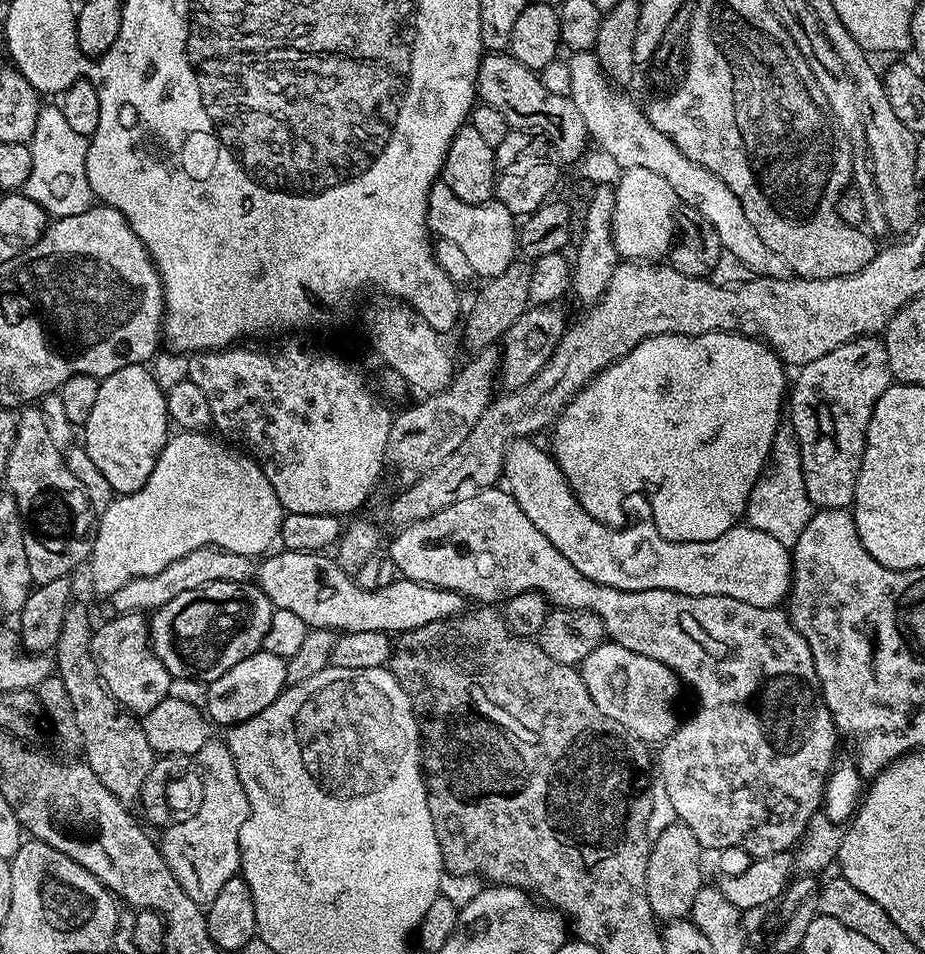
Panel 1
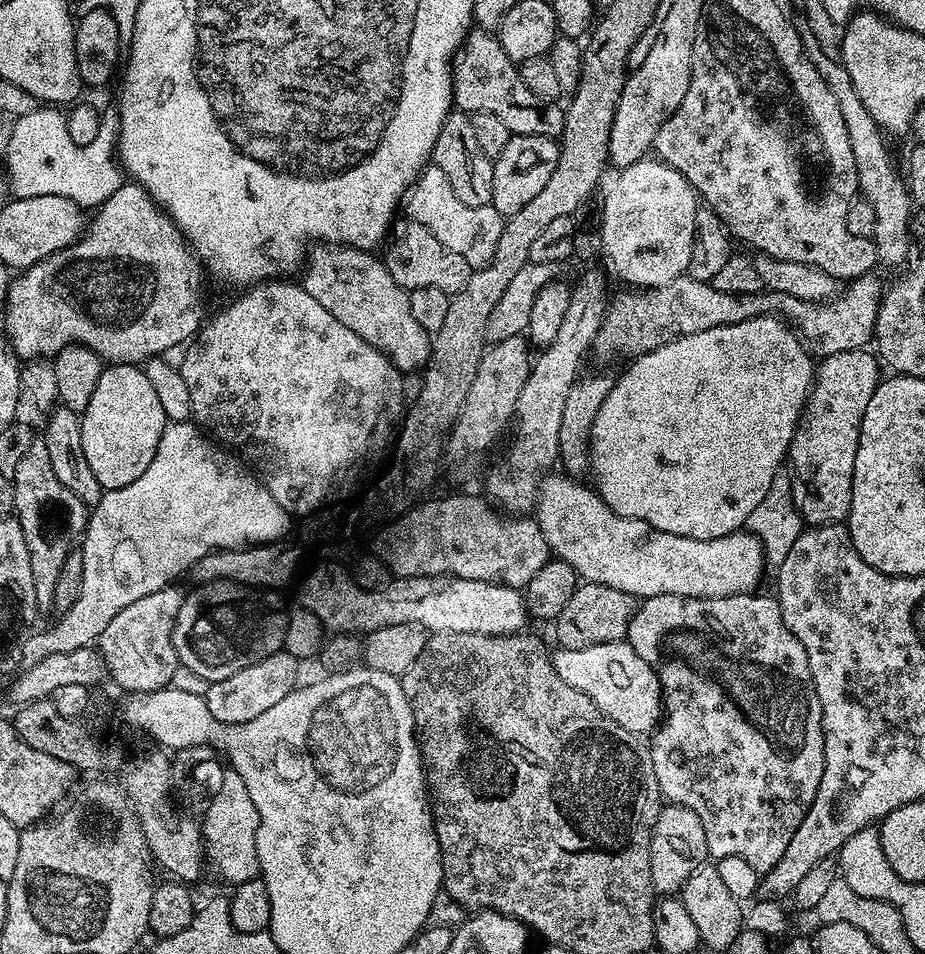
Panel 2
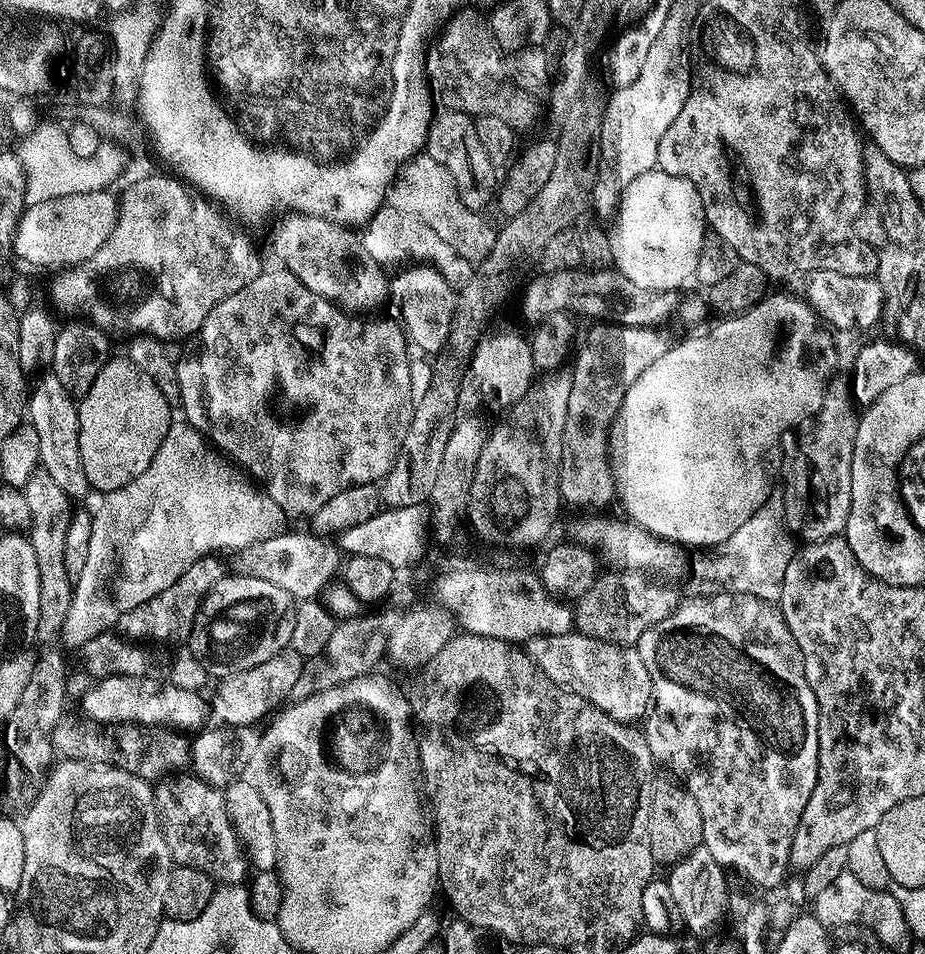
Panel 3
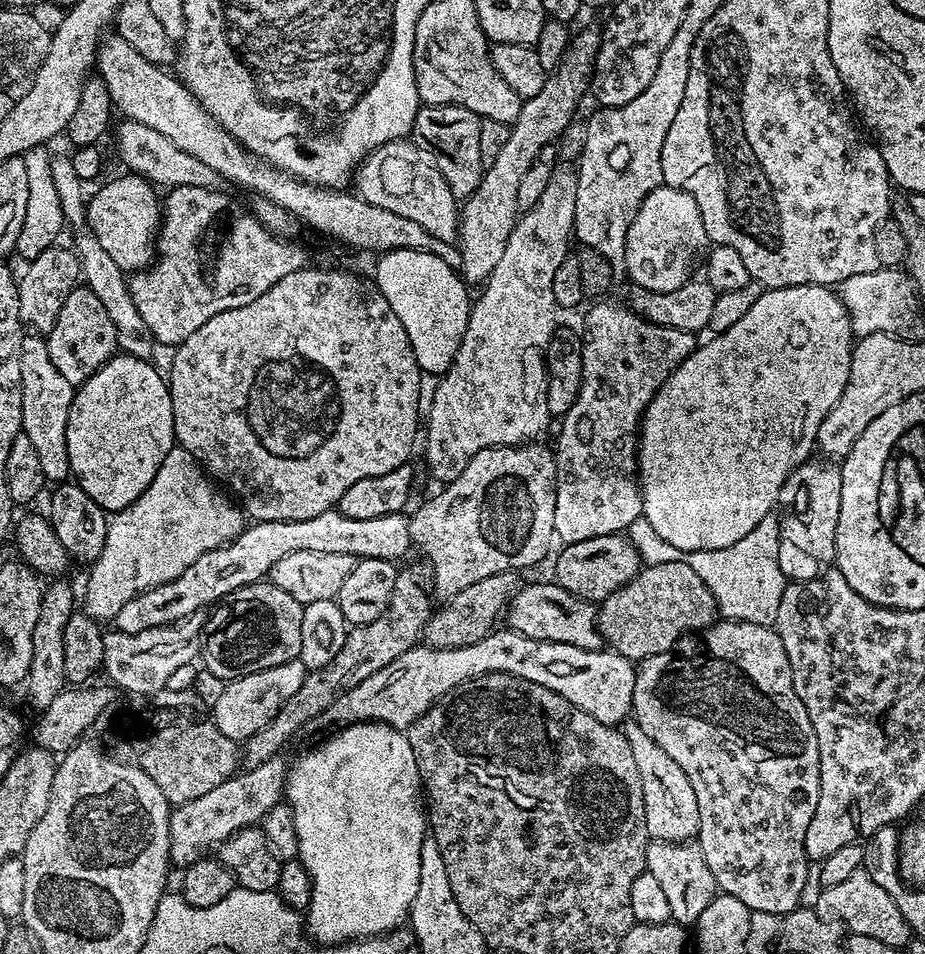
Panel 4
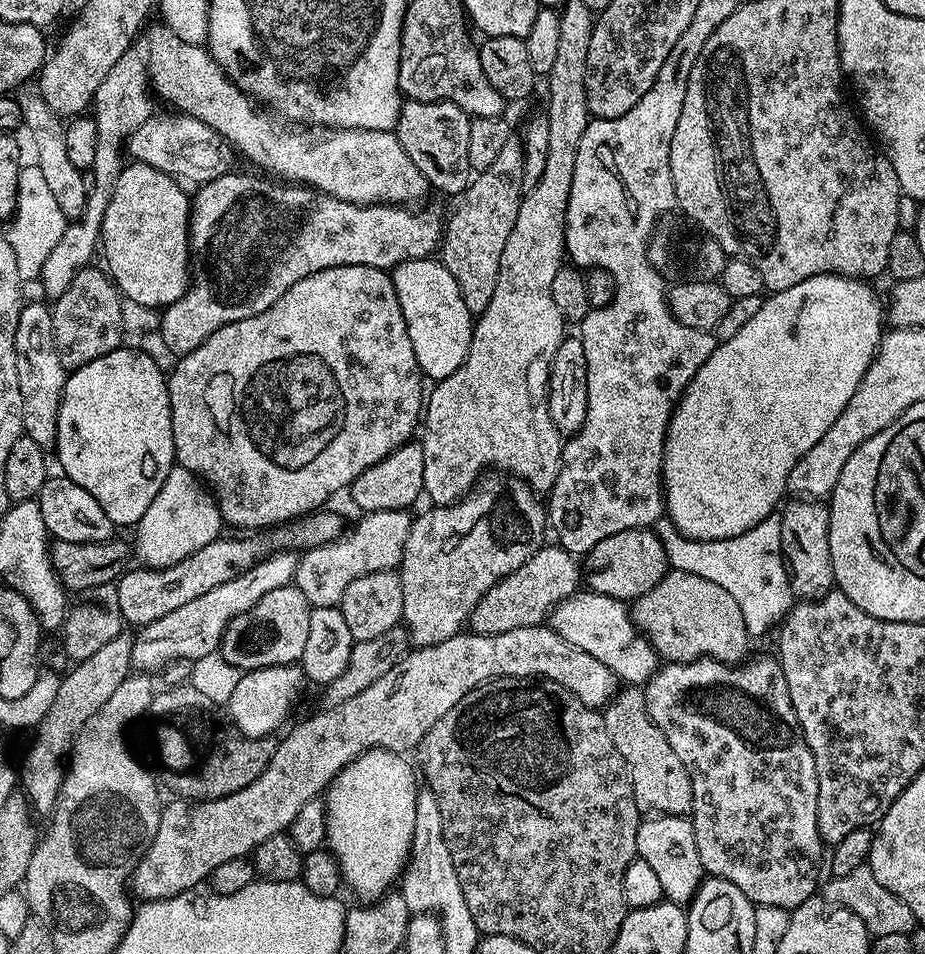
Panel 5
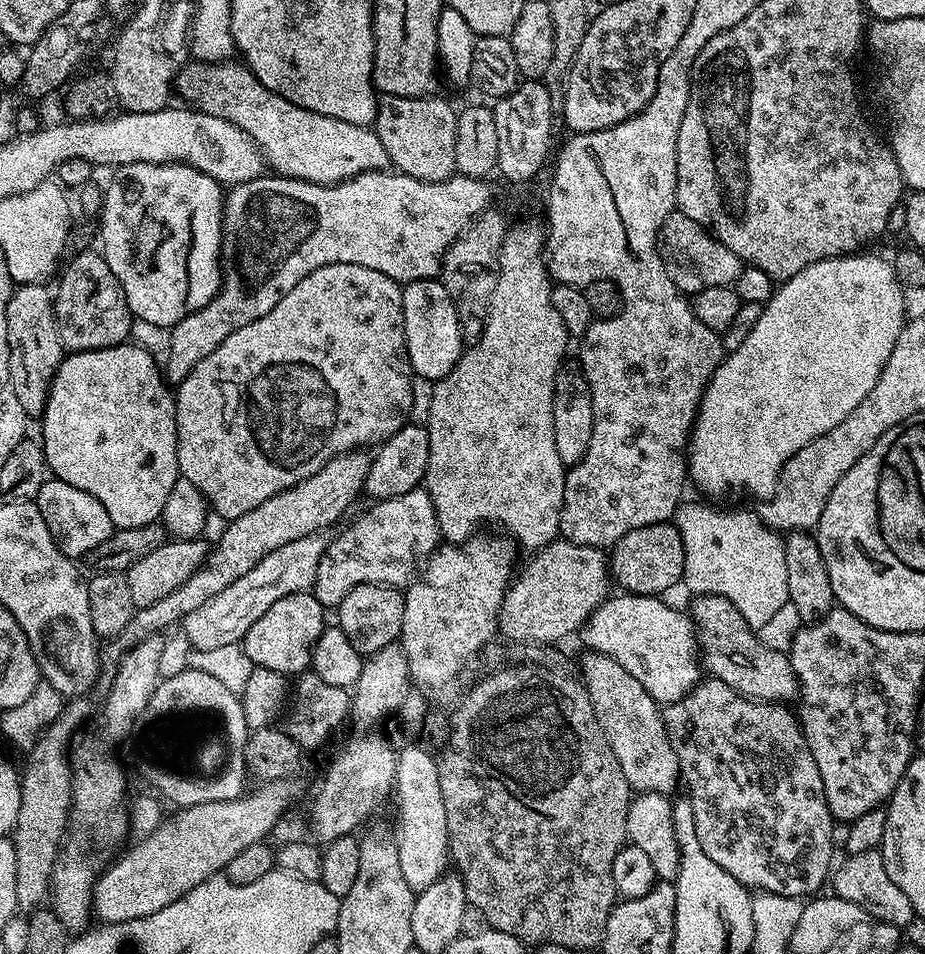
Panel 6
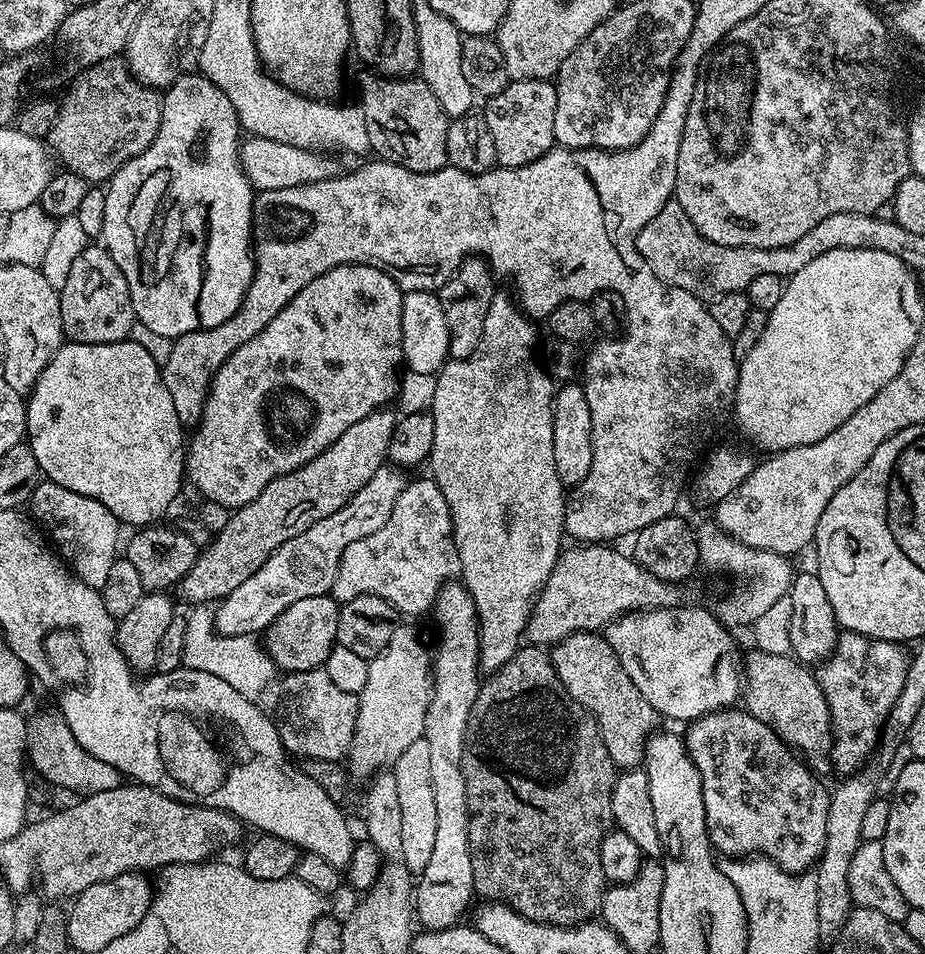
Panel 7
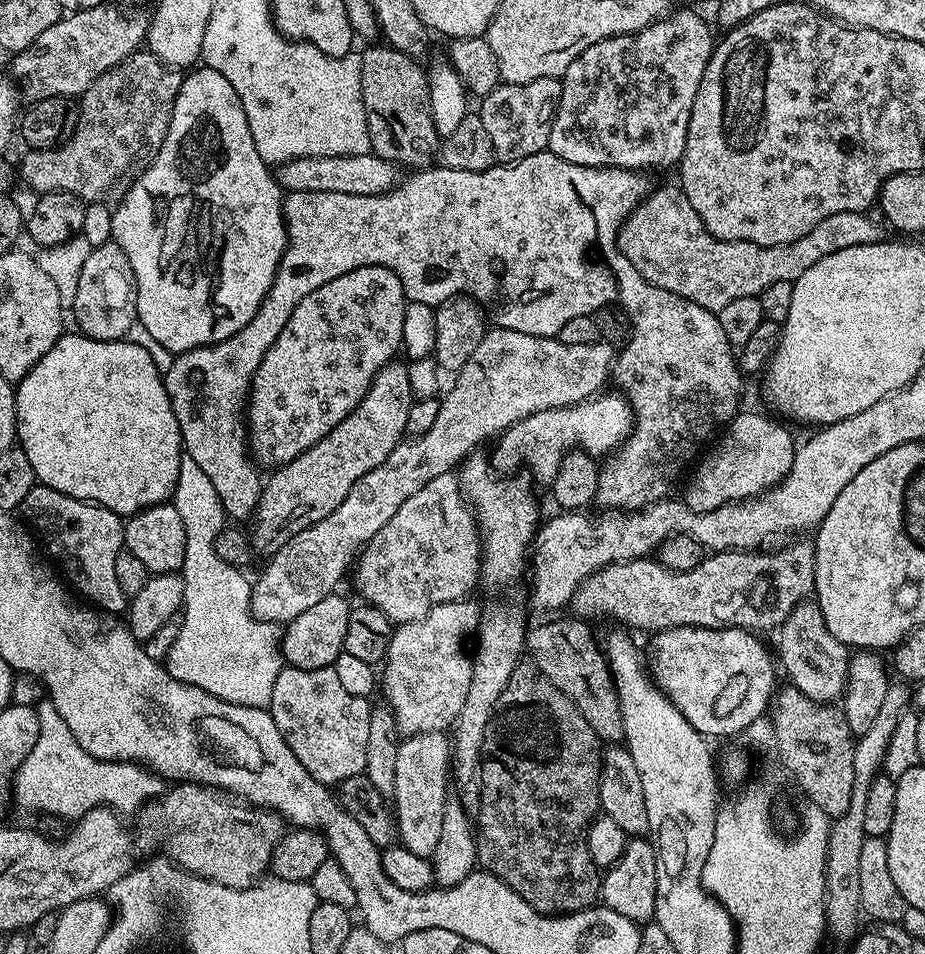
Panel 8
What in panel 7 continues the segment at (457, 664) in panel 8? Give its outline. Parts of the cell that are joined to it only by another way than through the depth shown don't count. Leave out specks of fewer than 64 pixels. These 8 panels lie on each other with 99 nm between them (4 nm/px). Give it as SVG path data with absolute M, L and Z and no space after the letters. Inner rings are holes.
M408 622L397 623L394 634L390 634L390 642L386 642L386 650L378 654L373 660L368 661L368 673L366 674L366 686L358 694L358 714L354 726L354 738L346 757L347 767L351 775L371 777L373 774L388 770L395 765L398 758L413 742L418 742L424 734L426 722L426 710L432 697L432 662L433 649L428 648L426 641L420 637L420 632Z

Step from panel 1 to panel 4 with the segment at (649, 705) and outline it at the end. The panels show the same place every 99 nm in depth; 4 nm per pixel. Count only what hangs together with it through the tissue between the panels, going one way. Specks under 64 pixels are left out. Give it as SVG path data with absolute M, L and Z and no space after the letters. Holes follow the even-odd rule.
M493 630L486 638L474 642L470 646L461 648L434 648L431 646L417 646L406 650L406 654L398 654L390 666L382 666L378 674L370 674L358 686L349 692L342 693L319 718L319 723L343 726L345 724L359 724L361 722L375 722L388 724L392 728L407 730L430 706L443 696L448 695L459 684L473 680L476 676L484 676L487 672L508 672L511 676L526 678L526 682L538 682L538 686L546 686L554 690L554 694L562 694L566 702L574 702L578 710L586 710L590 718L598 718L598 722L613 726L623 725L624 719L629 719L634 698L634 684L637 669L633 661L627 660L619 652L611 650L582 650L578 646L566 646L562 642L546 642L526 638L522 634L511 630Z

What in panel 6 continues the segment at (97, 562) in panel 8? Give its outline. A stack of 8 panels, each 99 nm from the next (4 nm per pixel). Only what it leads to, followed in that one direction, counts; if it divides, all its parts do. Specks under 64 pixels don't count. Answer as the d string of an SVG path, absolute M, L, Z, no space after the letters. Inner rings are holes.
M55 478L44 481L42 490L38 490L35 499L38 510L42 510L42 522L46 522L46 530L50 530L50 538L62 550L62 554L73 558L81 558L95 553L113 534L110 514L106 514L106 506L94 498L94 494L86 494L86 490L78 490L78 486L70 486L70 482L62 482Z

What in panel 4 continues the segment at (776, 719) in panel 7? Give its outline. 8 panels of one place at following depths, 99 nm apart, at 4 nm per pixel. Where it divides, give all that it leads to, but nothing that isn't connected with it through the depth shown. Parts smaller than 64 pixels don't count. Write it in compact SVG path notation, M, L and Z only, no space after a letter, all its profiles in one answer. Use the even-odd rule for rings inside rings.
M682 560L641 567L628 584L614 590L605 600L599 602L596 624L600 628L601 641L611 651L619 652L627 660L641 662L651 655L673 651L685 636L711 627L717 616L716 600L710 590L705 582L698 578L698 574Z

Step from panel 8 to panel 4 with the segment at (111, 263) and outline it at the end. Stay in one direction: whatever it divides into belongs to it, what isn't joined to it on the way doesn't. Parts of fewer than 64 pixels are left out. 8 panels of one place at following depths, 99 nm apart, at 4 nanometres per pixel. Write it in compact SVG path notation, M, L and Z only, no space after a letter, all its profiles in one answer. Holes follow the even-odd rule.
M77 286L62 302L58 322L46 333L50 362L54 362L58 374L74 386L87 382L105 362L117 355L115 326L110 314L102 306L101 299L87 286Z

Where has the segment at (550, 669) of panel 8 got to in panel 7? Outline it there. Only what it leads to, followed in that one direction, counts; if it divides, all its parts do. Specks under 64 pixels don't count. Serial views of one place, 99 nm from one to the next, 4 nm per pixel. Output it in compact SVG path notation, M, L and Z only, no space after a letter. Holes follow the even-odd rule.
M575 632L555 645L550 655L570 698L577 700L596 719L602 742L606 742L606 750L610 750L617 769L641 767L648 741L657 731L658 713L642 698L638 686L630 682L630 674L622 670L622 662L618 662L618 654L614 654L610 642L600 632Z

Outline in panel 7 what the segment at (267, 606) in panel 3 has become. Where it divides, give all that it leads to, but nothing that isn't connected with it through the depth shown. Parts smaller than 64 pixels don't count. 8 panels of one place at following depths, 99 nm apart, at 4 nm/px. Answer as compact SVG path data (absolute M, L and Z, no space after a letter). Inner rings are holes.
M331 594L301 598L294 606L286 606L262 636L268 657L276 663L277 669L287 674L323 668L326 658L330 658L330 650L336 645L339 613L340 605Z

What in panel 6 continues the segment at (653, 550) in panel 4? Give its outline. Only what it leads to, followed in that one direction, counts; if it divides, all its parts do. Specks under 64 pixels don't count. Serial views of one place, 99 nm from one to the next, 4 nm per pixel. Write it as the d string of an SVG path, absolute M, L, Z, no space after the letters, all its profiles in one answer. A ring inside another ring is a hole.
M686 500L676 508L672 523L683 540L685 562L682 582L692 592L691 595L726 598L738 608L738 612L755 632L788 602L785 539L775 529L769 528L757 513L718 512L710 506Z

